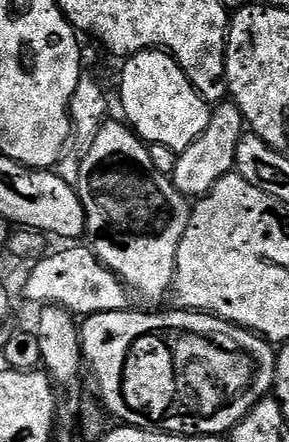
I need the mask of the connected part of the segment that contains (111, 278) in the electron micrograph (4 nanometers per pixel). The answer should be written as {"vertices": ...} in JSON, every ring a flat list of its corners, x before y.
{"vertices":[[88,246,66,247,66,251,53,251,32,264,33,272,25,279,25,295,31,302,65,307,77,317,130,310,130,292,114,271,103,266]]}

